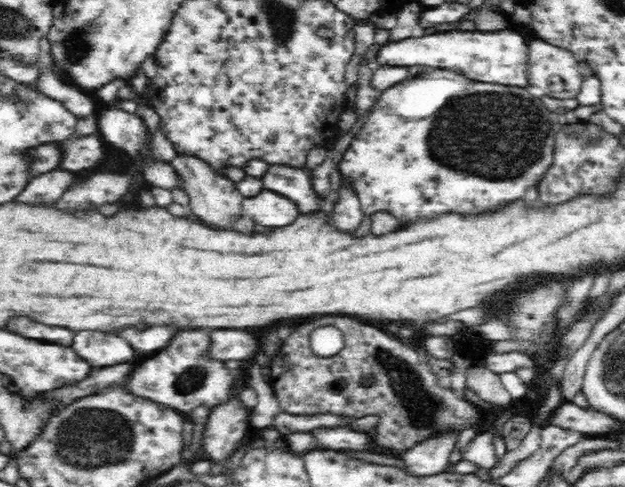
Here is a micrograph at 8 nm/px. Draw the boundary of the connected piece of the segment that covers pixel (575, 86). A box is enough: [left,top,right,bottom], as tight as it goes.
[527,39,584,99]

